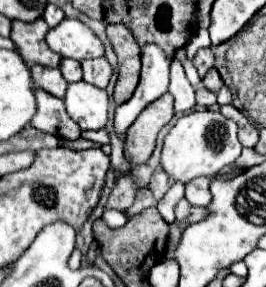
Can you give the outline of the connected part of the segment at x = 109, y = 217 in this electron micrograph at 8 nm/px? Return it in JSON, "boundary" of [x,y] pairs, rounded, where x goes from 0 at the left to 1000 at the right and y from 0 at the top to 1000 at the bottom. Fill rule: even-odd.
{"boundary":[[[406,728],[398,742],[391,742],[391,770],[414,784],[414,791],[459,791],[459,784],[474,784],[481,777],[481,749],[474,742],[459,742],[459,735],[436,735],[436,728]]]}

